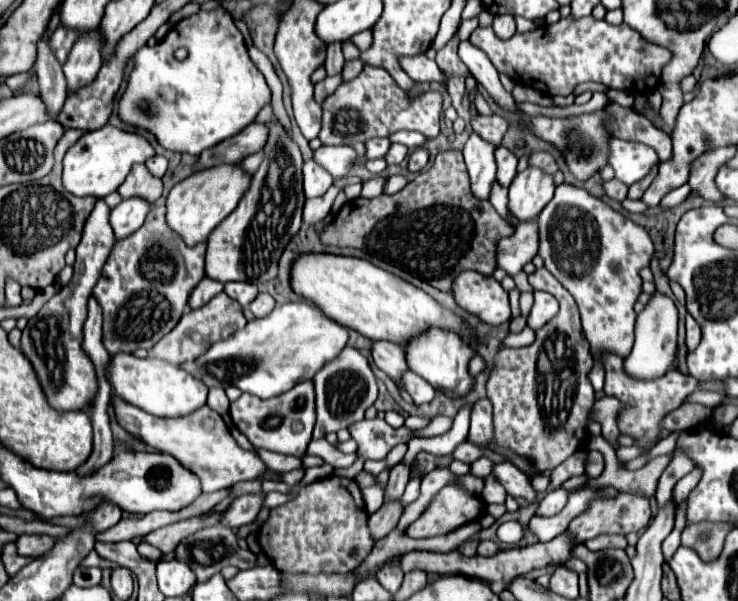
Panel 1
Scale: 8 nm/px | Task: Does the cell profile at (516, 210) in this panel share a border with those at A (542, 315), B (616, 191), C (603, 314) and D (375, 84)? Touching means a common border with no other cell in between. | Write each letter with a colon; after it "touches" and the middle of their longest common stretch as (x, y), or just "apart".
A: apart
B: apart
C: touches (547, 203)
D: apart

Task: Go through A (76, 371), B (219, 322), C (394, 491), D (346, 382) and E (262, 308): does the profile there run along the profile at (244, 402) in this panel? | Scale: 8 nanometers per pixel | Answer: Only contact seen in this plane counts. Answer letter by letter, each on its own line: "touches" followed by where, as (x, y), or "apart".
A: apart
B: apart
C: apart
D: touches (315, 408)
E: apart

